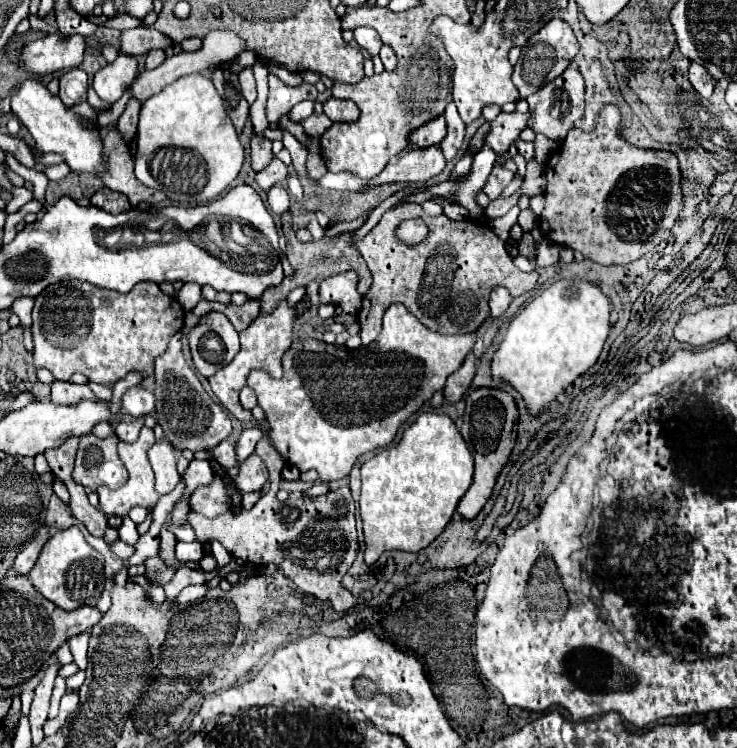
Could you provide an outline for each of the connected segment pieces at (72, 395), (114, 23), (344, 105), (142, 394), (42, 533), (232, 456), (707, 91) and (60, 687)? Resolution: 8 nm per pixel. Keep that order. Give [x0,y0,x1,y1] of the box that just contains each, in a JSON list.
[[51,382,95,406],[100,14,145,32],[323,98,359,122],[123,386,155,416],[15,526,51,574],[215,442,237,468],[689,64,713,98],[49,676,65,718]]

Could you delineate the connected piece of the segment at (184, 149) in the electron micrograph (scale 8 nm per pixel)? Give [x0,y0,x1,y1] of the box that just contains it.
[135,74,243,206]

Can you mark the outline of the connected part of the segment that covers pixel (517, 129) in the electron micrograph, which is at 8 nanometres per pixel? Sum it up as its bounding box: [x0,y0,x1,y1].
[485,112,529,154]

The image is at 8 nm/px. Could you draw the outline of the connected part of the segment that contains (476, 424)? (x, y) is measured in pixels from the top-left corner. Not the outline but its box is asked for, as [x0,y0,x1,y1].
[457,388,517,520]

